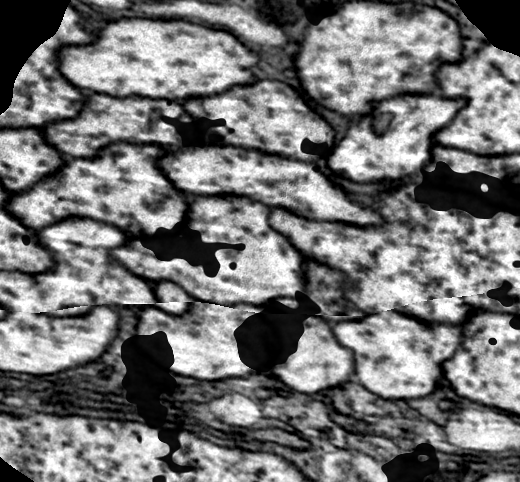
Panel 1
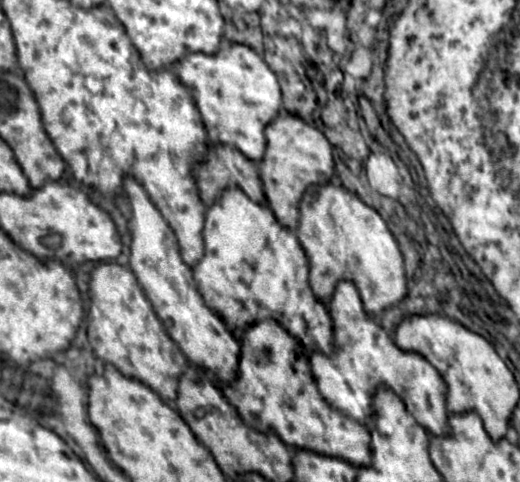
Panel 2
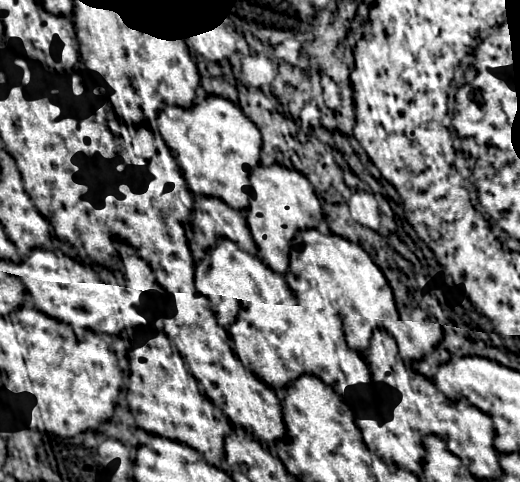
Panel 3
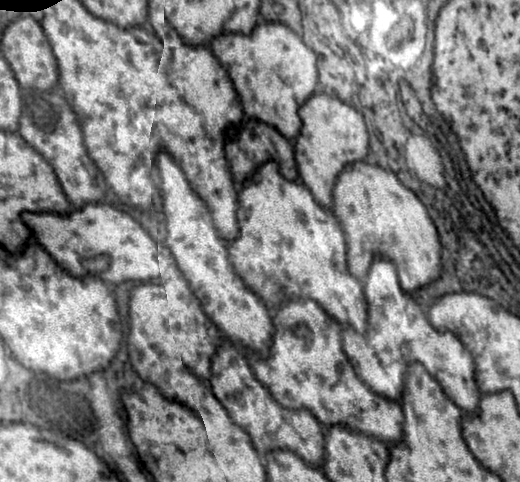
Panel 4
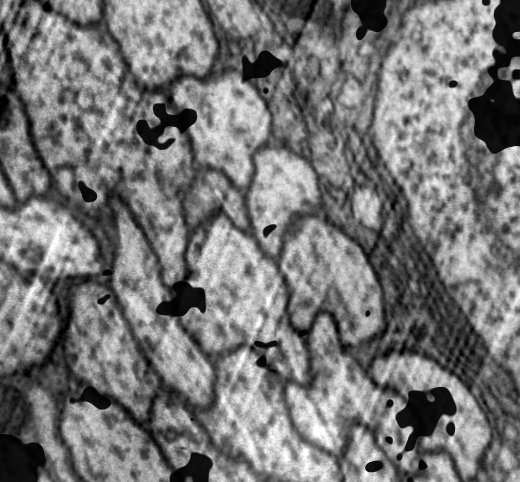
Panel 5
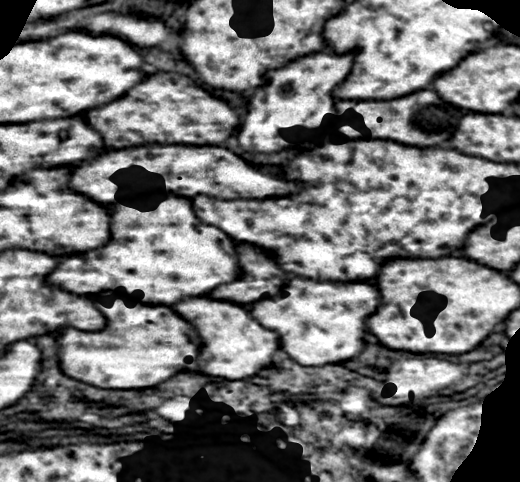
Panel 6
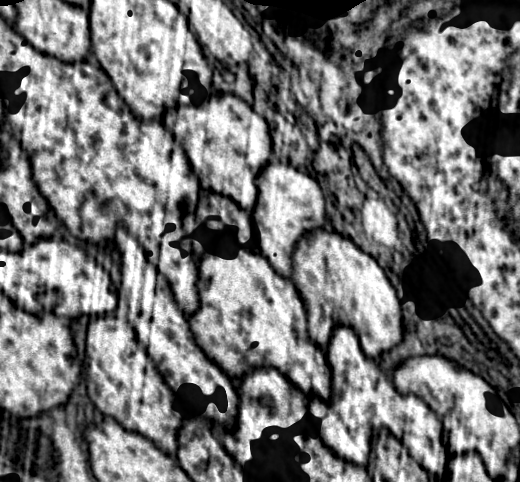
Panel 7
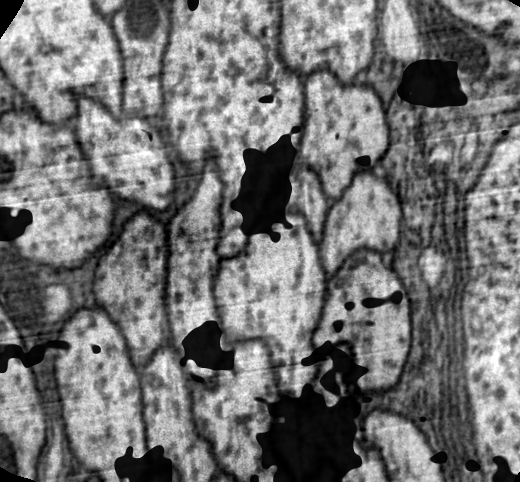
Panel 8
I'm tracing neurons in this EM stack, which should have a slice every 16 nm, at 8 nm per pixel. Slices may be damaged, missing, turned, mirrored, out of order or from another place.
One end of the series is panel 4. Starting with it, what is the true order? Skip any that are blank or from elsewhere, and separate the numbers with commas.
4, 7, 1, 2, 5, 6, 3, 8

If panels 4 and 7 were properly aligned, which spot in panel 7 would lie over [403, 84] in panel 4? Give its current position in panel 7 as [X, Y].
[356, 149]

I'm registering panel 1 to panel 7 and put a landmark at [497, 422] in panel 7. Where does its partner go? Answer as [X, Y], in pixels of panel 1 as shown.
[10, 354]

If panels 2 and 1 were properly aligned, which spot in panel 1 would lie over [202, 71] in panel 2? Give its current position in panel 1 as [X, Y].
[436, 346]

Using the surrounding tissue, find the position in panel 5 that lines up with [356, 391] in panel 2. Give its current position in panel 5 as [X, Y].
[328, 422]

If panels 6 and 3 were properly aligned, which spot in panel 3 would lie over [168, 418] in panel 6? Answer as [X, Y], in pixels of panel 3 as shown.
[379, 216]

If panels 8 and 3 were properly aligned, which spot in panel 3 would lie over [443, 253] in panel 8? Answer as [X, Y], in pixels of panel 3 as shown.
[367, 193]

